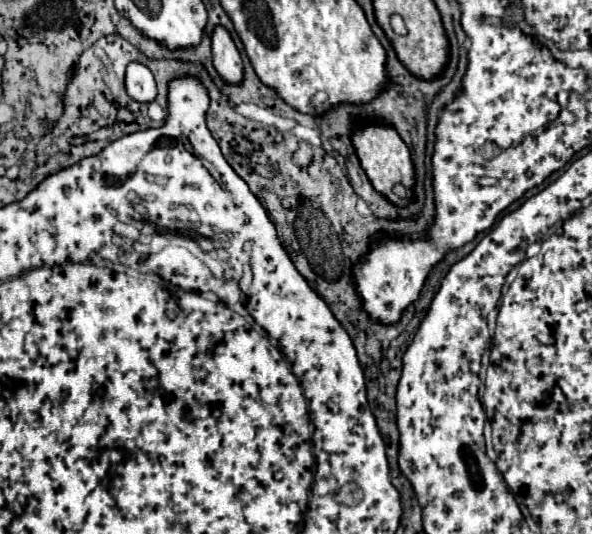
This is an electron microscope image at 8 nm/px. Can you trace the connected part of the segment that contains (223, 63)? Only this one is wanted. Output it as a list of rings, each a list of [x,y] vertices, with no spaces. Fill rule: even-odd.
[[[221,25],[215,27],[213,35],[213,65],[219,71],[219,75],[227,83],[239,83],[243,79],[243,65],[241,65],[241,55],[229,35],[229,31]]]

